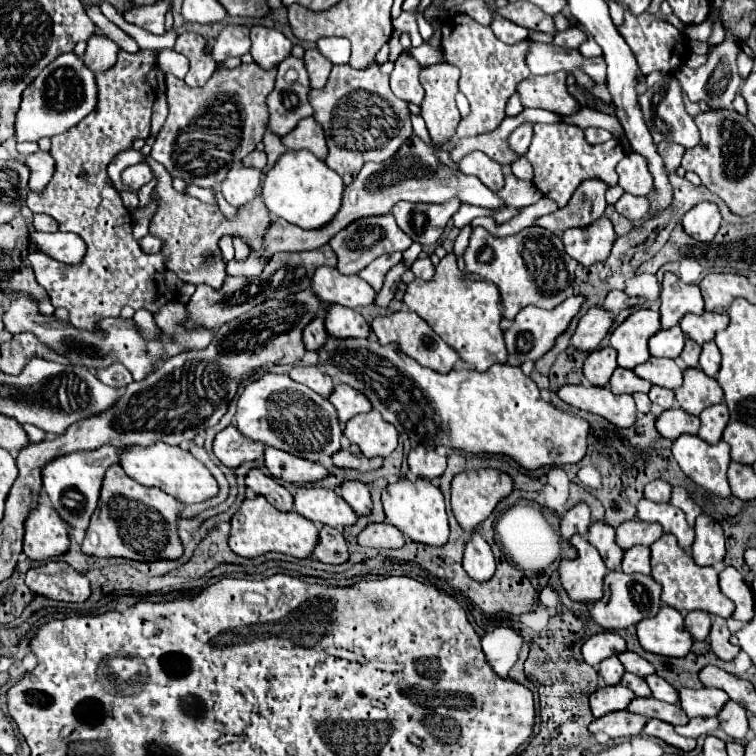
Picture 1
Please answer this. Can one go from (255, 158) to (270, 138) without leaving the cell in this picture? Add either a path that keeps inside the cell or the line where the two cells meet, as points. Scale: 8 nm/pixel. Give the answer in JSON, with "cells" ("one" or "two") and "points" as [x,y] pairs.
{"cells":"two","points":[[264,151],[266,153],[266,156],[268,157],[268,163],[266,168]]}

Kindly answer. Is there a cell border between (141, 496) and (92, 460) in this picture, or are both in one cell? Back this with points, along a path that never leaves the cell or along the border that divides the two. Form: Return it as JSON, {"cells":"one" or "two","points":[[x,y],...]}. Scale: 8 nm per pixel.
{"cells":"two","points":[[85,530],[89,526],[92,514],[96,512],[98,507],[100,486],[102,485],[104,474],[111,465],[118,463]]}

